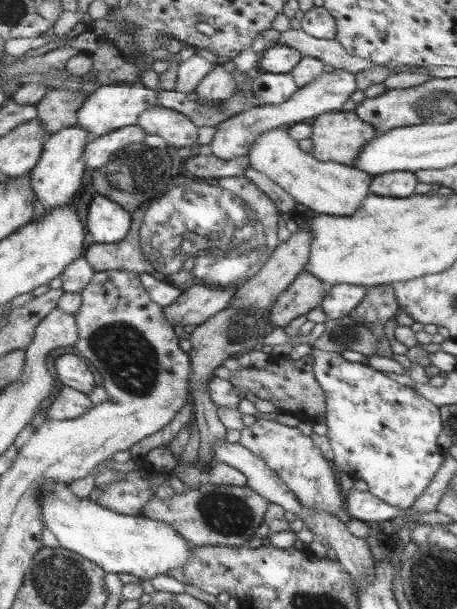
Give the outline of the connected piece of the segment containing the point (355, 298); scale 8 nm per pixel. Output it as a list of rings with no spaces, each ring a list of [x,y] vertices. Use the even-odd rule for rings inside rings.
[[[342,283],[327,289],[321,307],[329,318],[338,320],[349,316],[350,312],[364,300],[370,288],[364,285],[354,286]]]

